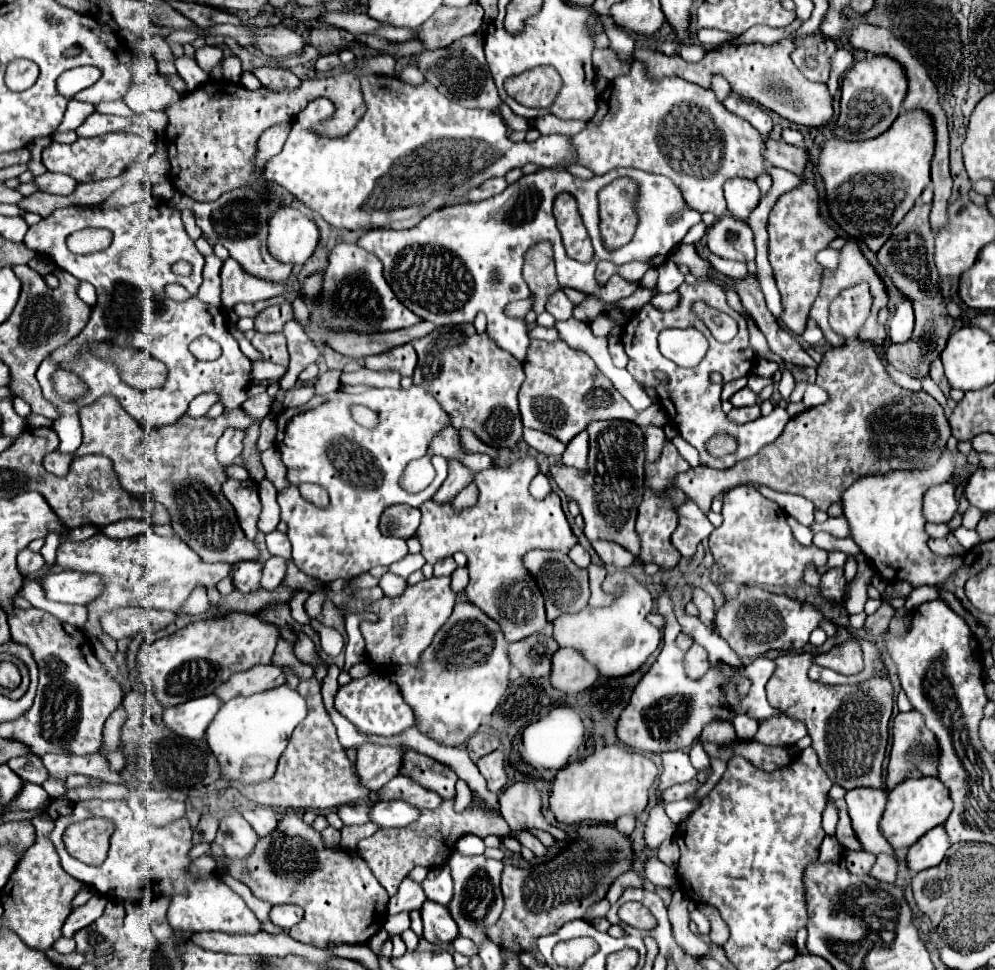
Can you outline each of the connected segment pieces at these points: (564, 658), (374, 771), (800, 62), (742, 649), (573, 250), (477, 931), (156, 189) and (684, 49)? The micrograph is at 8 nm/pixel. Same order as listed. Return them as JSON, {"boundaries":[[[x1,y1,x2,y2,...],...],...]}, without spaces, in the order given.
{"boundaries":[[[560,648,552,658,550,682,554,688,572,694,590,688,598,680,600,672,594,664,586,662,582,652,574,648]],[[372,742,358,746,358,778,362,778,362,784,370,790,380,790,382,784,390,782,394,776,400,774,404,752,406,750,402,746,384,746]],[[820,32,792,38,792,42,796,46,792,52,792,62,796,64,796,68,808,80,826,82,830,74,830,56,834,54,836,44]],[[758,586,740,590,734,602,726,602,716,614,716,630,740,656,760,656,768,650,802,650,808,636,824,620,822,610,814,604,794,600,786,594,774,594]],[[562,192,554,202,554,216,558,222,558,230,564,240,564,248,570,258,588,262,588,258,594,254,592,244,588,238,588,232,582,224,576,198,568,192]],[[454,852,448,858,448,866,452,868,454,878,454,900,450,904,450,914,456,920,460,934,474,940,476,946,480,946,486,938,484,928,488,924,494,924,502,912,502,892,500,892,500,874,504,864,480,856,464,856,460,852]],[[166,180,166,182,160,182,160,184,154,184,152,186,152,194,154,194,154,198,164,198,166,202,174,196,174,188,172,188,172,184]],[[678,44,676,48,678,48,676,54,680,58,684,58,686,62,692,62,694,64,694,62,700,62,704,58,704,50,700,46,696,46,696,44,682,44,682,46]]]}

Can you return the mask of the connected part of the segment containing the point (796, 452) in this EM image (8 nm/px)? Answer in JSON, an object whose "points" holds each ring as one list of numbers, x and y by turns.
{"points":[[866,284,852,286,844,290,832,304,830,304,830,326,834,332,842,334,846,338,846,346,832,348,824,354,820,366,818,366,818,380,816,384,828,392,828,402,820,404,816,408,804,410,802,414,794,416,786,430,782,432,782,438,778,442,772,442,770,446,764,446,754,458,738,462,738,466,730,470,714,470,708,466,690,468,686,474,678,474,674,484,692,498,702,512,710,510,710,504,714,496,738,486,738,484,764,484,778,492,794,492,798,496,808,498,816,510,828,510,830,504,840,502,844,490,848,490,858,478,868,474,884,474,888,470,898,468,920,468,920,466,932,466,944,452,946,442,950,438,950,424,942,410,942,406,926,392,912,392,906,390,890,380,890,376,884,372,884,364,872,344,860,342,856,338,860,326,866,322,870,314,872,296,868,292]]}

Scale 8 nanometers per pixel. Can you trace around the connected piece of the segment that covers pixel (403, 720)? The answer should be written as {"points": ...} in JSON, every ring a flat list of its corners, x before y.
{"points":[[368,674,364,678,352,680,346,686,340,686,336,700,338,700,340,714,344,714,364,734,396,736,402,734,406,728,414,726,414,712,404,702,398,686,394,686,392,680,386,680,376,674]]}

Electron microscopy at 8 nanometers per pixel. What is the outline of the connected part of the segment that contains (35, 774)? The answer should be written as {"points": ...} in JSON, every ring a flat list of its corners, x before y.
{"points":[[30,754,30,758,12,758,8,766,24,780,32,784,42,784,48,778,48,770,42,764,42,760,36,754]]}

